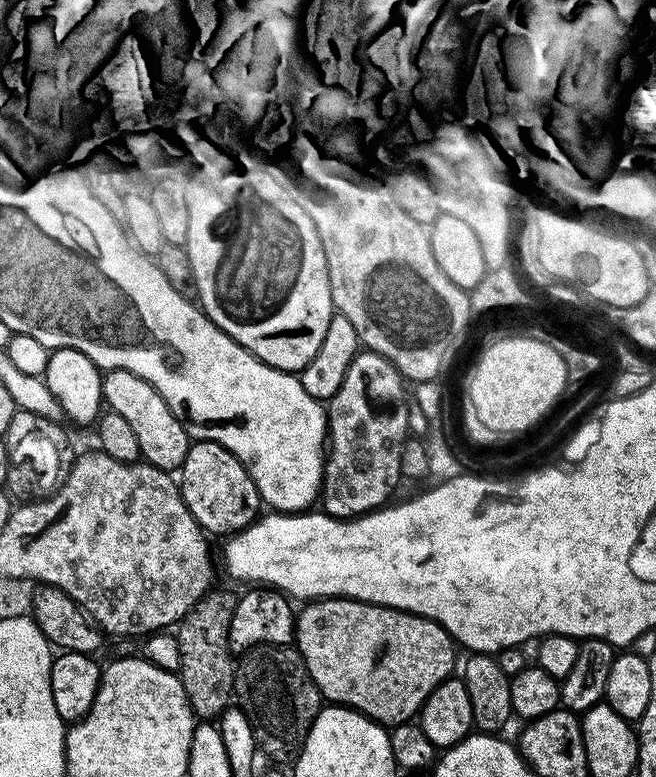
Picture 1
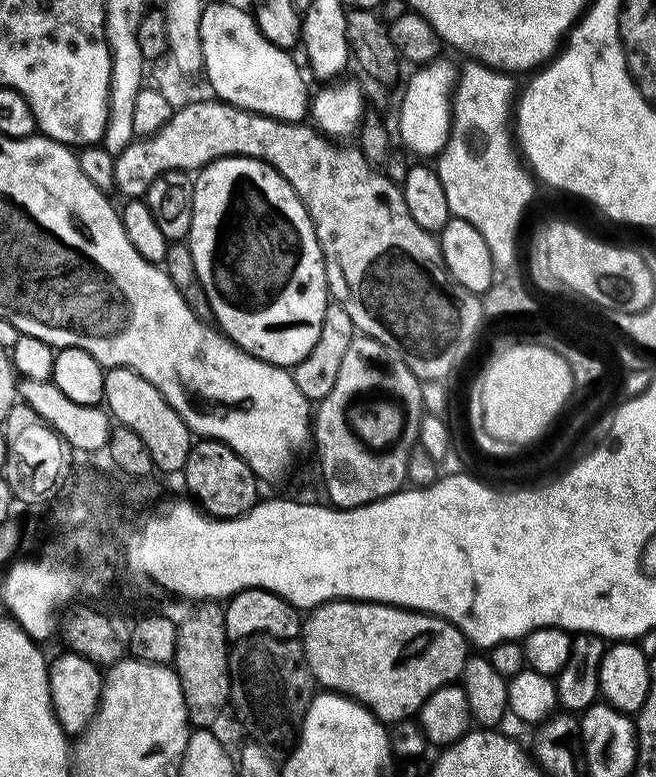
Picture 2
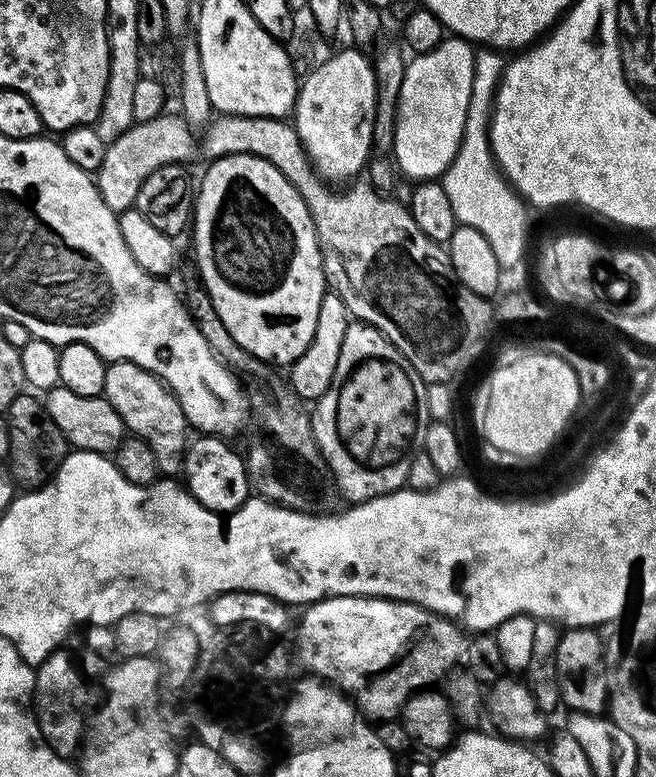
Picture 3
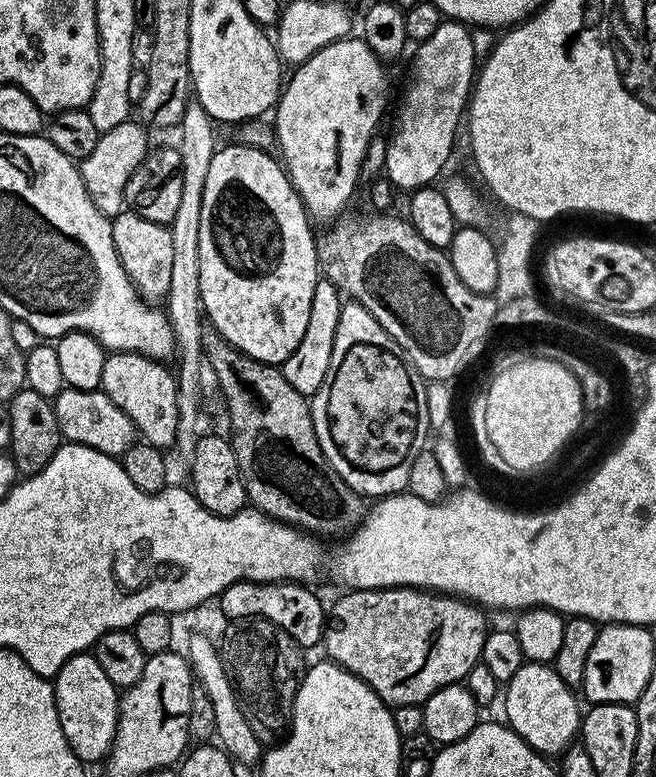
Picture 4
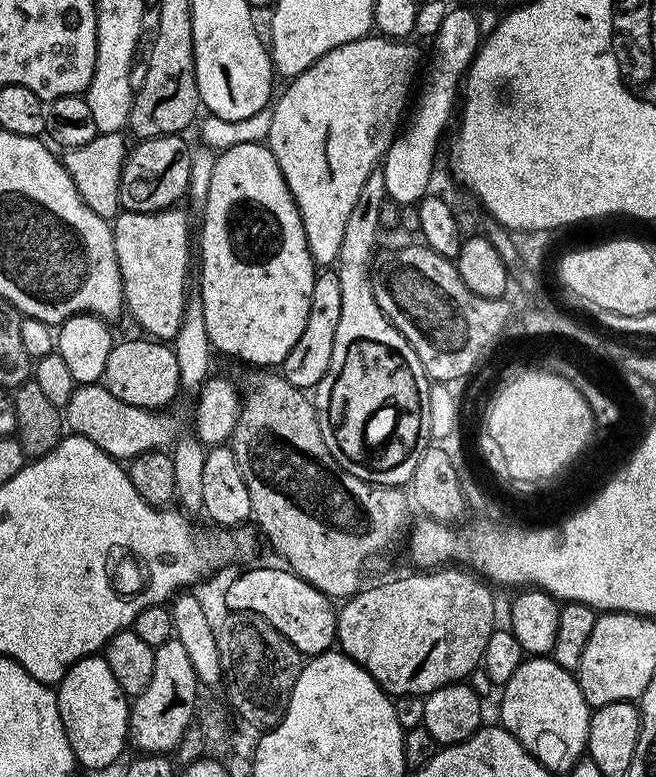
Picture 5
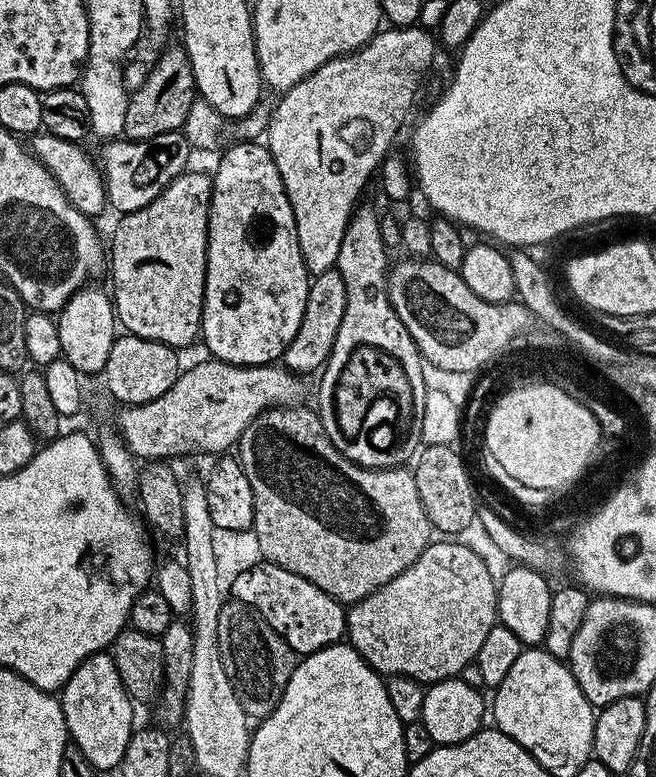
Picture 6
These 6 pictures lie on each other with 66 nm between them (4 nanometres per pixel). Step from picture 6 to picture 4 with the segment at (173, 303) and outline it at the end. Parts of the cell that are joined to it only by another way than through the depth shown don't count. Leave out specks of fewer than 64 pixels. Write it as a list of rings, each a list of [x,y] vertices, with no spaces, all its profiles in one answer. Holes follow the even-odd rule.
[[[125,210],[111,217],[112,237],[118,250],[118,258],[132,279],[137,292],[149,302],[160,302],[170,290],[170,278],[173,273],[173,239],[171,227],[155,224],[138,213]]]

